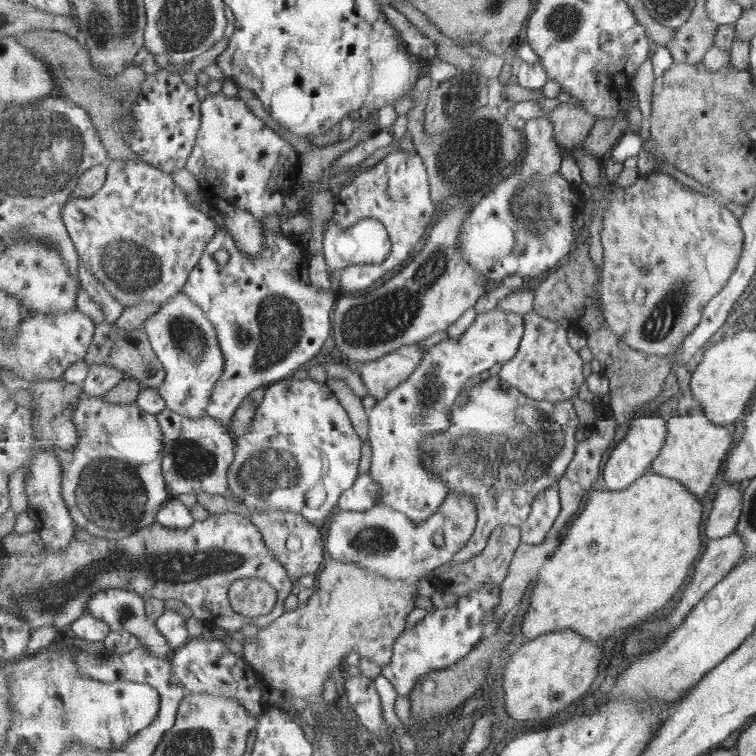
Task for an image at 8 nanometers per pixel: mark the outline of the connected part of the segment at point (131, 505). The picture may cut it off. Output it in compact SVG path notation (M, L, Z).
M84 390L80 394L80 399L76 402L73 407L75 411L75 425L77 425L77 433L79 433L77 451L71 452L67 458L63 458L63 499L65 499L66 505L69 507L71 516L75 519L77 526L80 529L89 531L92 536L107 537L116 540L116 538L122 538L138 532L146 526L151 526L157 521L158 512L162 509L164 504L172 497L170 495L170 490L166 484L166 478L163 475L163 456L165 449L165 444L163 444L163 432L159 422L157 422L156 415L143 412L140 406L136 403L112 403L107 402L104 395L90 395Z

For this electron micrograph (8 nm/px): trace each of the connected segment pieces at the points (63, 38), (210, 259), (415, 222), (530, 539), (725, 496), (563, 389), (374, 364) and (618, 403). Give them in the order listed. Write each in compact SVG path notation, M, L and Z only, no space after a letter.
M36 29L21 31L16 37L23 46L30 48L40 58L40 62L48 64L51 73L55 74L55 85L61 95L87 110L110 160L137 160L137 154L130 147L128 140L134 134L136 125L134 108L138 104L138 96L148 74L133 65L127 66L123 73L113 78L101 74L99 70L95 70L90 50L83 44L81 36L72 38L67 33Z
M224 226L218 229L190 274L183 294L206 310L206 315L218 330L219 344L226 356L226 370L222 380L216 384L207 414L217 419L221 425L225 425L227 430L247 396L254 390L268 388L291 377L307 362L311 362L321 352L327 339L333 336L332 317L338 300L330 290L317 289L311 285L309 270L311 256L308 256L304 246L295 240L285 238L285 235L279 238L279 234L271 234L271 238L266 238L266 250L258 256L250 256L239 250L233 235Z
M402 149L381 159L373 166L373 170L369 167L357 173L349 185L343 185L335 201L336 214L333 220L337 224L341 224L343 228L351 228L363 219L378 219L387 228L392 240L392 251L383 265L357 265L355 268L361 269L361 272L342 272L338 276L344 293L367 290L371 286L363 284L373 284L387 274L397 274L397 269L411 258L413 250L421 244L421 238L429 232L440 212L439 208L435 208L432 199L428 170L423 157L418 152L411 154Z
M559 486L539 492L534 500L530 517L520 526L522 540L525 544L541 545L562 511L562 500Z
M748 482L726 484L717 492L706 524L709 542L737 532L736 526L742 515L747 484Z
M537 312L524 316L526 332L522 345L513 360L502 365L498 376L523 394L539 401L566 401L579 394L581 383L585 384L585 370L581 377L581 368L585 366L582 354L571 346L568 330L558 322L545 318Z
M405 345L379 360L351 365L362 374L370 395L379 402L387 398L402 382L409 380L425 355L425 348L419 345Z
M609 326L588 335L587 347L601 363L601 372L610 378L611 408L615 411L615 419L621 424L630 424L634 419L641 417L641 408L663 392L665 381L671 377L671 368L676 368L671 357L647 354L631 348Z

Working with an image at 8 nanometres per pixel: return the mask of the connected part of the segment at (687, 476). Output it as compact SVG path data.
M693 414L693 416L674 416L668 420L667 441L663 445L659 457L654 460L651 472L657 476L679 480L687 490L697 496L704 496L719 478L727 452L731 452L735 444L735 436L730 426L709 422L707 415Z

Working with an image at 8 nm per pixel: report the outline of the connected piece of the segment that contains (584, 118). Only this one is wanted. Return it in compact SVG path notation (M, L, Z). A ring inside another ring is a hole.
M561 103L550 112L556 139L564 149L580 144L593 130L598 116L572 103Z

